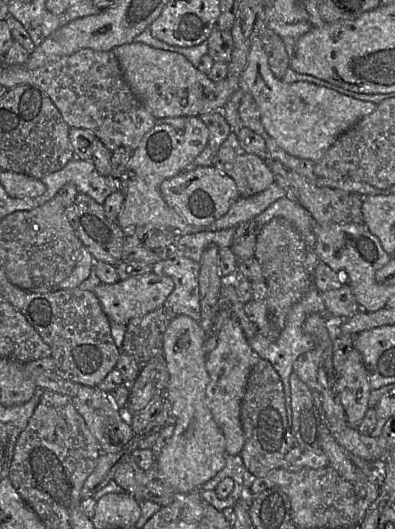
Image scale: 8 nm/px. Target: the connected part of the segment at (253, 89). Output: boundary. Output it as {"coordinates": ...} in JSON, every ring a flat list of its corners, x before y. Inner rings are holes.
{"coordinates":[[260,36,250,45,246,67,239,80,239,89,254,98,266,132,289,155,319,161,337,138,377,107,372,102,357,100,337,91,310,82,285,83,270,70]]}

